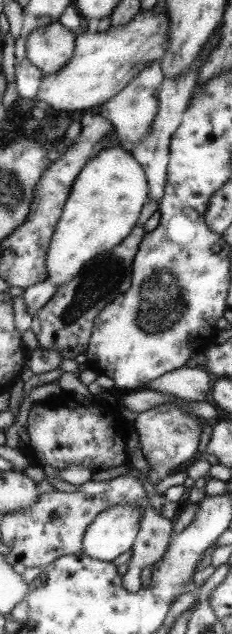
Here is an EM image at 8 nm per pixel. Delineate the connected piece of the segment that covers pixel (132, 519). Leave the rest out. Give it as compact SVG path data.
M138 502L101 510L87 525L82 552L92 559L111 562L134 544L142 512Z

